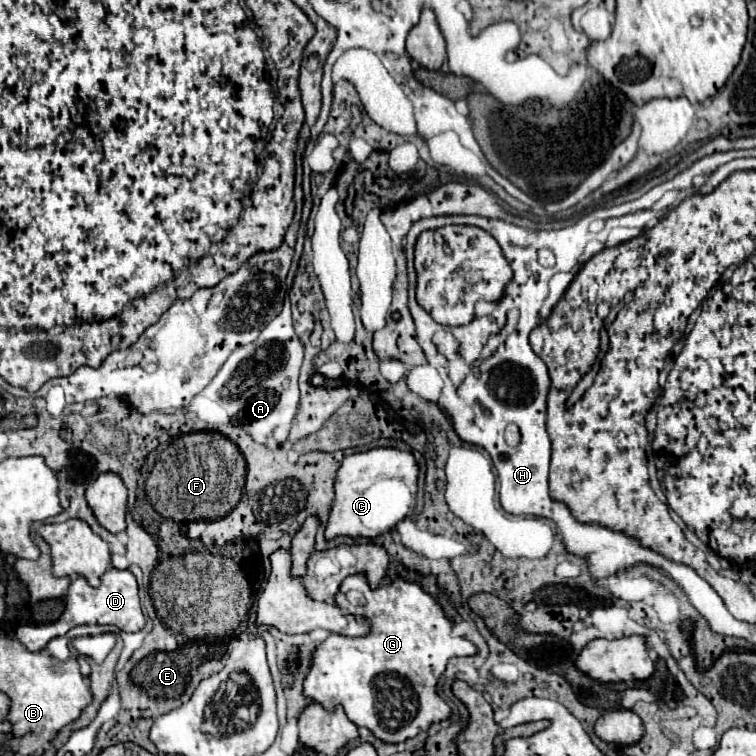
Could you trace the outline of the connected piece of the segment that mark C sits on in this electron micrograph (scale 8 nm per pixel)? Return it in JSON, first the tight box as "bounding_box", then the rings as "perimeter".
{"bounding_box":[325,447,419,539],"perimeter":[[[377,447],[343,459],[335,479],[335,501],[325,529],[327,539],[337,535],[375,539],[403,521],[415,507],[419,463],[411,451]]]}

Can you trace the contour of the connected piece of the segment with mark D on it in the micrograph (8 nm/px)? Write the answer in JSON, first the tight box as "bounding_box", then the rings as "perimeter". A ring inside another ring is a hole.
{"bounding_box":[15,569,145,651],"perimeter":[[[107,569],[105,575],[101,577],[101,585],[99,587],[91,587],[87,583],[87,579],[77,577],[71,581],[71,587],[67,591],[67,605],[63,615],[54,623],[45,625],[21,624],[17,627],[15,635],[17,639],[29,650],[39,651],[51,637],[55,635],[63,635],[67,633],[71,627],[77,625],[115,625],[121,631],[133,633],[133,631],[141,631],[145,627],[145,615],[141,611],[141,603],[139,603],[139,589],[137,589],[137,579],[129,569]],[[35,631],[43,631],[41,635],[37,633],[37,641],[35,643]],[[49,631],[51,633],[45,633]]]}

